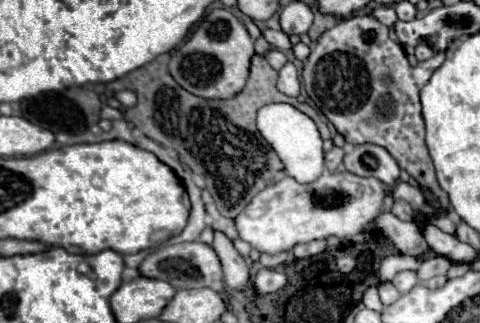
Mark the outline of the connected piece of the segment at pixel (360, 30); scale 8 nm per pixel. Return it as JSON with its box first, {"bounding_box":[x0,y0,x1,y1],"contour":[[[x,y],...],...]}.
{"bounding_box":[304,16,448,208],"contour":[[[354,16],[350,20],[344,20],[336,24],[334,28],[326,30],[320,40],[312,46],[312,52],[308,60],[304,62],[304,88],[308,96],[316,102],[316,106],[324,112],[324,116],[336,126],[336,130],[346,138],[350,144],[364,144],[372,142],[382,148],[386,148],[400,168],[404,168],[422,188],[428,188],[442,208],[448,208],[448,196],[438,186],[434,164],[428,156],[428,148],[424,142],[424,118],[422,118],[422,104],[420,104],[420,90],[432,76],[436,68],[440,68],[444,62],[444,52],[438,52],[430,60],[422,62],[420,68],[410,68],[404,48],[390,38],[390,30],[380,24],[374,16]]]}

